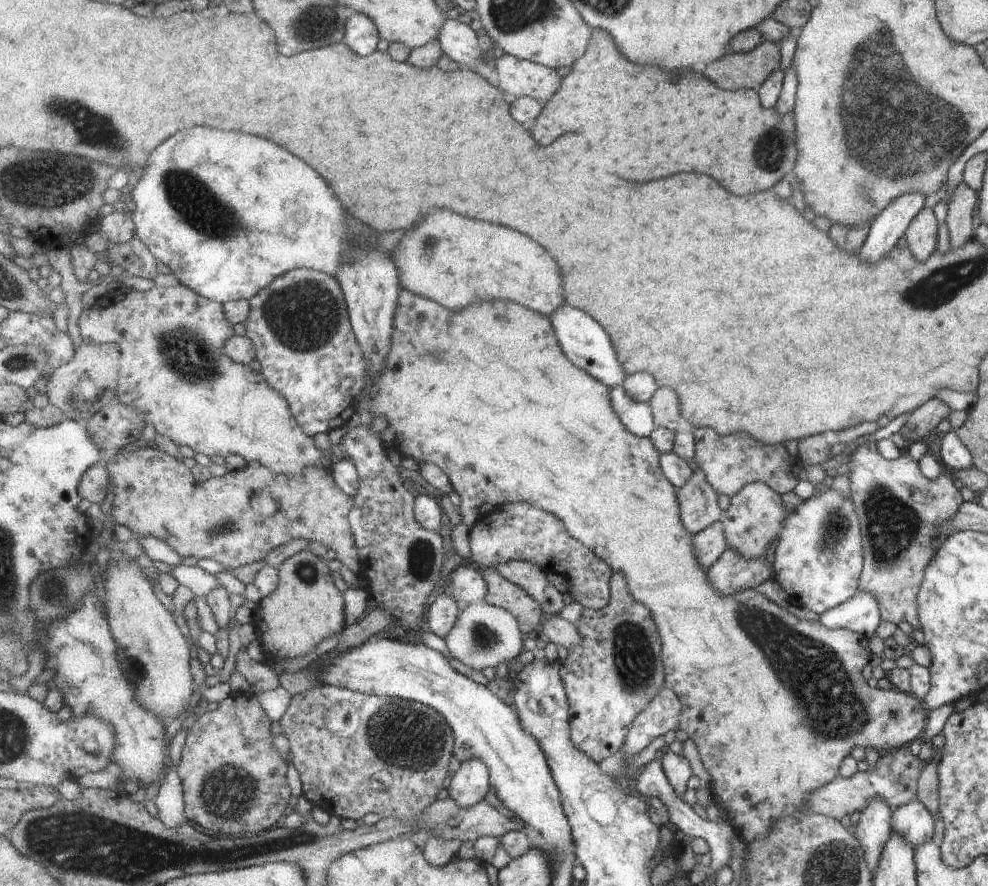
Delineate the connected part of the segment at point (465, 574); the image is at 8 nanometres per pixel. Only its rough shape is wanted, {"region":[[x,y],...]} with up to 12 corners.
{"region":[[460,566],[448,575],[447,592],[461,607],[490,594],[482,570]]}

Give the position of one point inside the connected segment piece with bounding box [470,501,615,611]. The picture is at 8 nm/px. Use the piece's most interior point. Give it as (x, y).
(522, 531)

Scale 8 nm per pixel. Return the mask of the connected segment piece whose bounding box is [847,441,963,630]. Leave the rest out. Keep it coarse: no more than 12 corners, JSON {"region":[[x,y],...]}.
{"region":[[853,450],[850,500],[881,621],[921,630],[916,596],[963,500],[903,452]]}

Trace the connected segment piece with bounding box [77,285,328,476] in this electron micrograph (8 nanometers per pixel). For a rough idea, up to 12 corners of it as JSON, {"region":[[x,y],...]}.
{"region":[[115,289],[78,324],[121,344],[117,401],[206,457],[327,467],[289,402],[223,352],[224,305]]}

